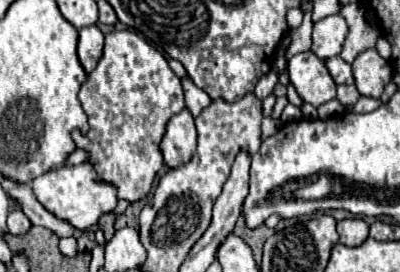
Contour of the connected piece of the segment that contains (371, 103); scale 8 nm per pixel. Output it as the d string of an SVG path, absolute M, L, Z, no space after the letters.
M361 96L361 98L359 98L359 102L357 102L353 108L349 108L349 110L357 110L357 112L371 112L371 110L375 110L375 108L379 108L379 106L381 106L381 100L379 100L379 98Z

